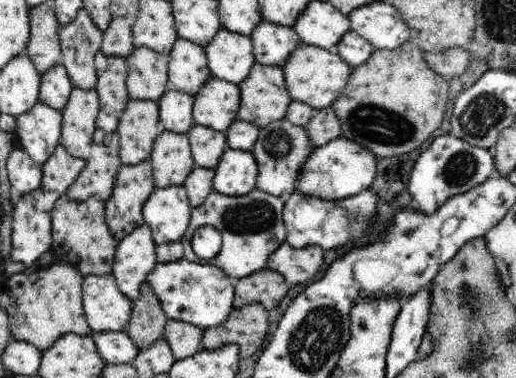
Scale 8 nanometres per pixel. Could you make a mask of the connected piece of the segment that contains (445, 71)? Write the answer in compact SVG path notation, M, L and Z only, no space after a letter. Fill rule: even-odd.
M463 47L447 49L435 54L425 52L426 63L444 78L451 79L462 75L470 63L470 53Z

